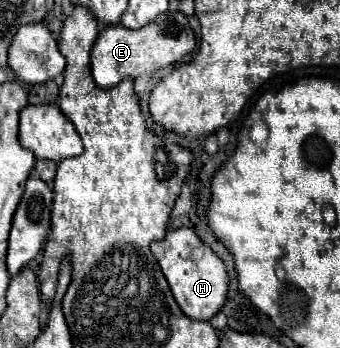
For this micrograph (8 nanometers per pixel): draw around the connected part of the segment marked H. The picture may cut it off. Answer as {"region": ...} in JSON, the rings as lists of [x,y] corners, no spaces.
{"region":[[[186,227],[168,231],[166,237],[162,241],[154,241],[150,249],[158,259],[158,265],[180,309],[196,321],[208,321],[214,317],[224,305],[228,291],[228,273],[222,259],[208,245],[204,245],[192,229]]]}

